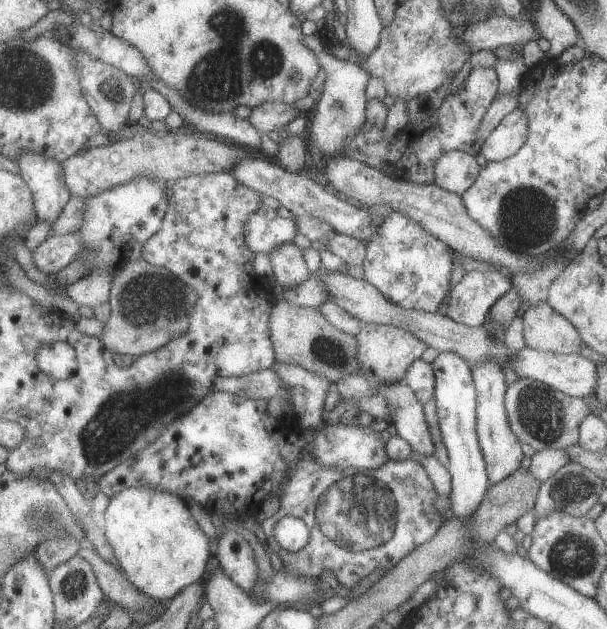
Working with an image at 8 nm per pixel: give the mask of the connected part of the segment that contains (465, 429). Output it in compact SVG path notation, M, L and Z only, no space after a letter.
M440 352L433 362L438 378L437 408L442 438L448 448L453 476L453 495L451 496L453 511L458 518L470 520L491 489L491 478L488 463L480 442L478 430L479 390L475 379L475 371L462 354L456 352Z

